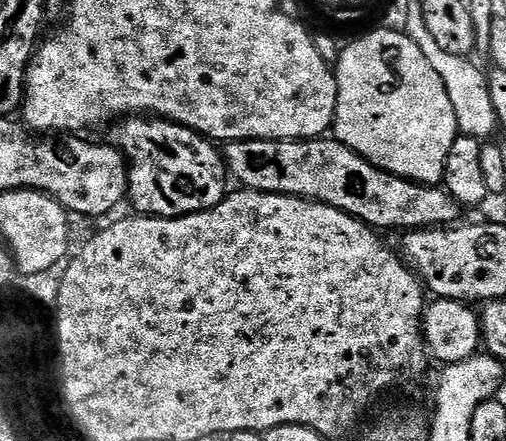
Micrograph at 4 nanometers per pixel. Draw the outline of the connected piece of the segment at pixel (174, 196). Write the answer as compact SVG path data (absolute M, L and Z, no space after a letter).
M129 118L122 124L111 140L127 161L127 200L133 203L134 213L174 220L206 212L225 201L225 158L214 141L164 118Z

